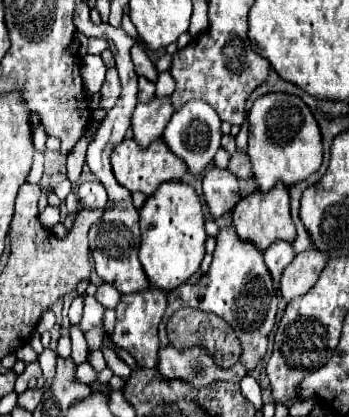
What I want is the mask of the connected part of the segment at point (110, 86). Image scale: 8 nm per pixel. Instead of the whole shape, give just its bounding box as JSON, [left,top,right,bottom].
[100,68,120,112]

